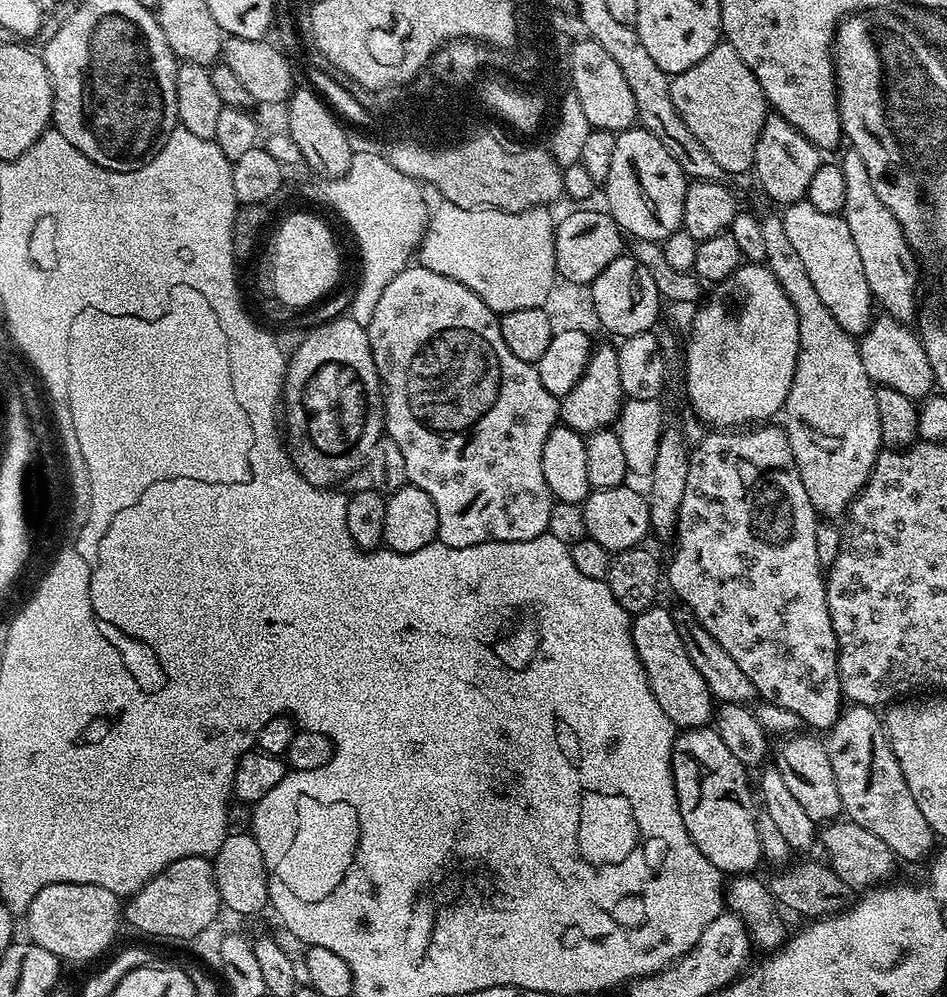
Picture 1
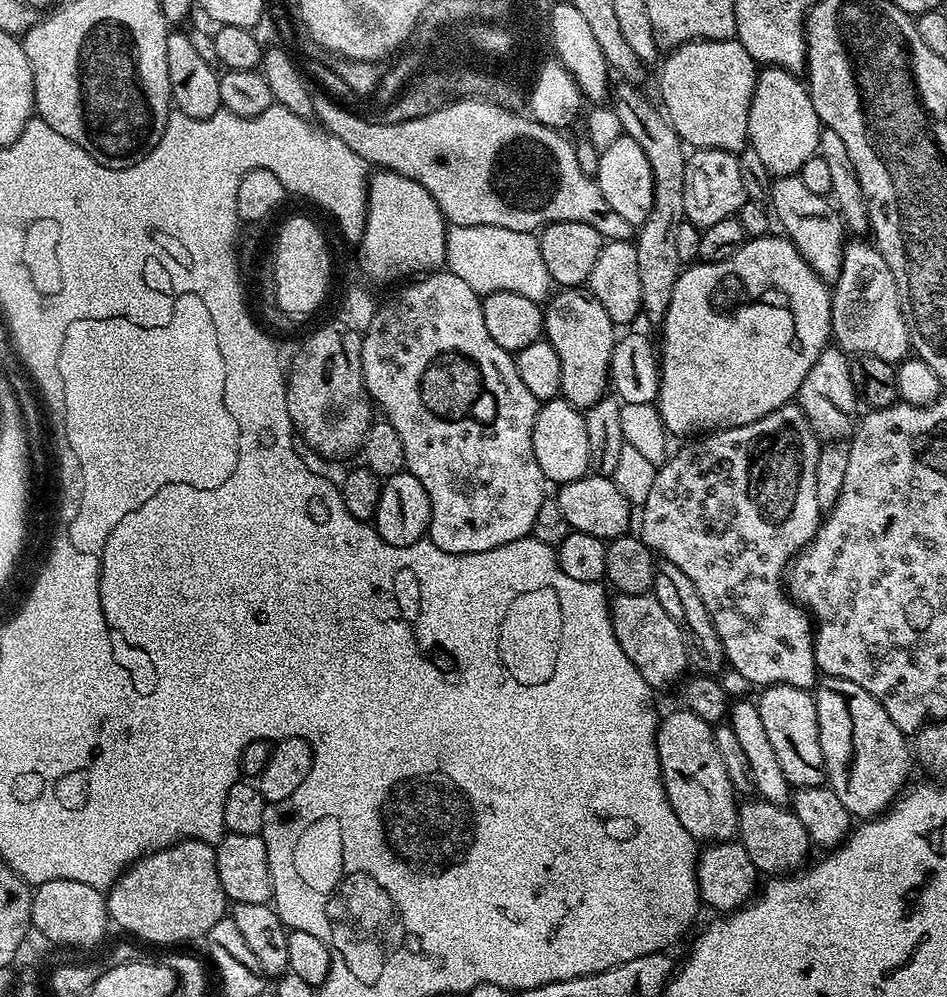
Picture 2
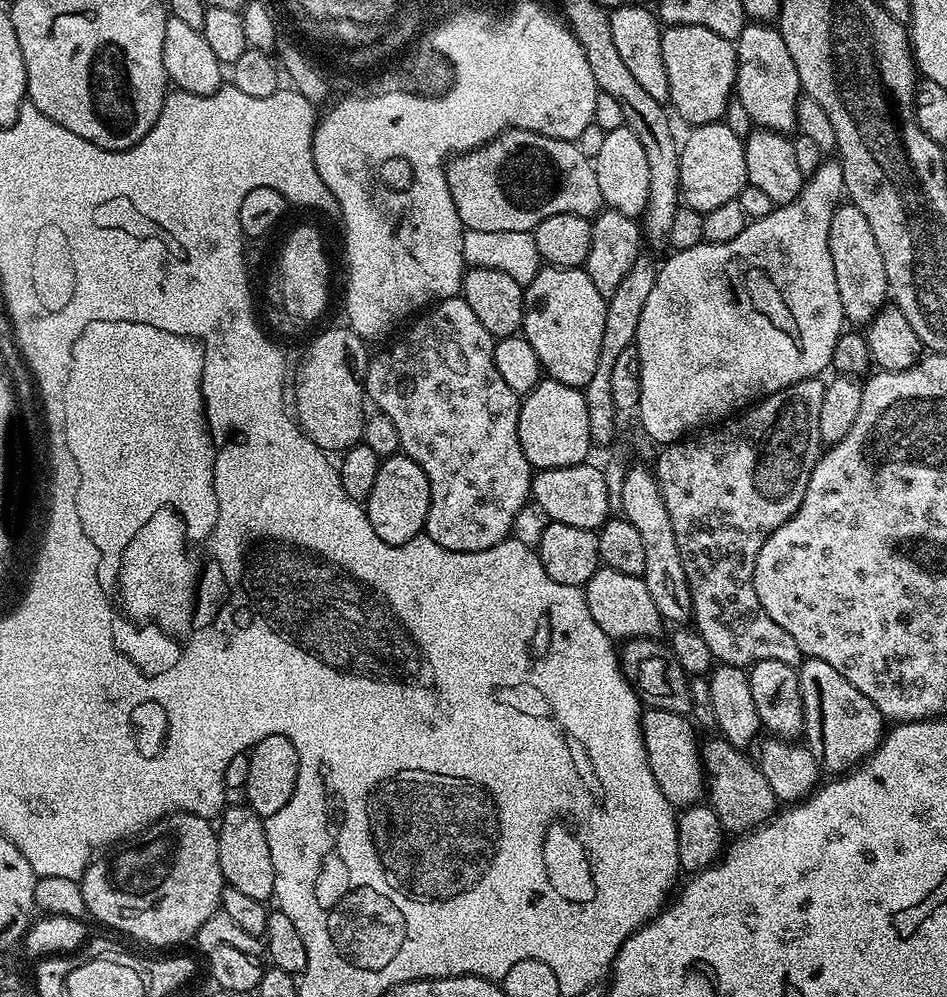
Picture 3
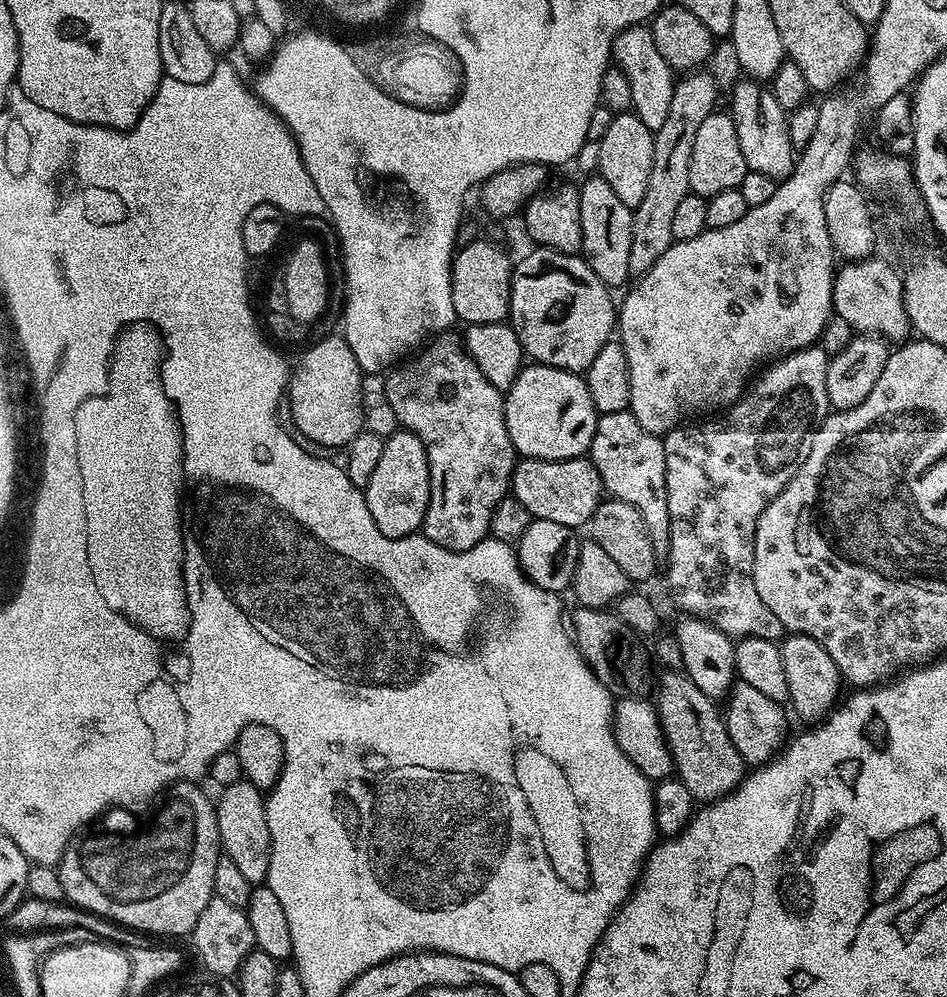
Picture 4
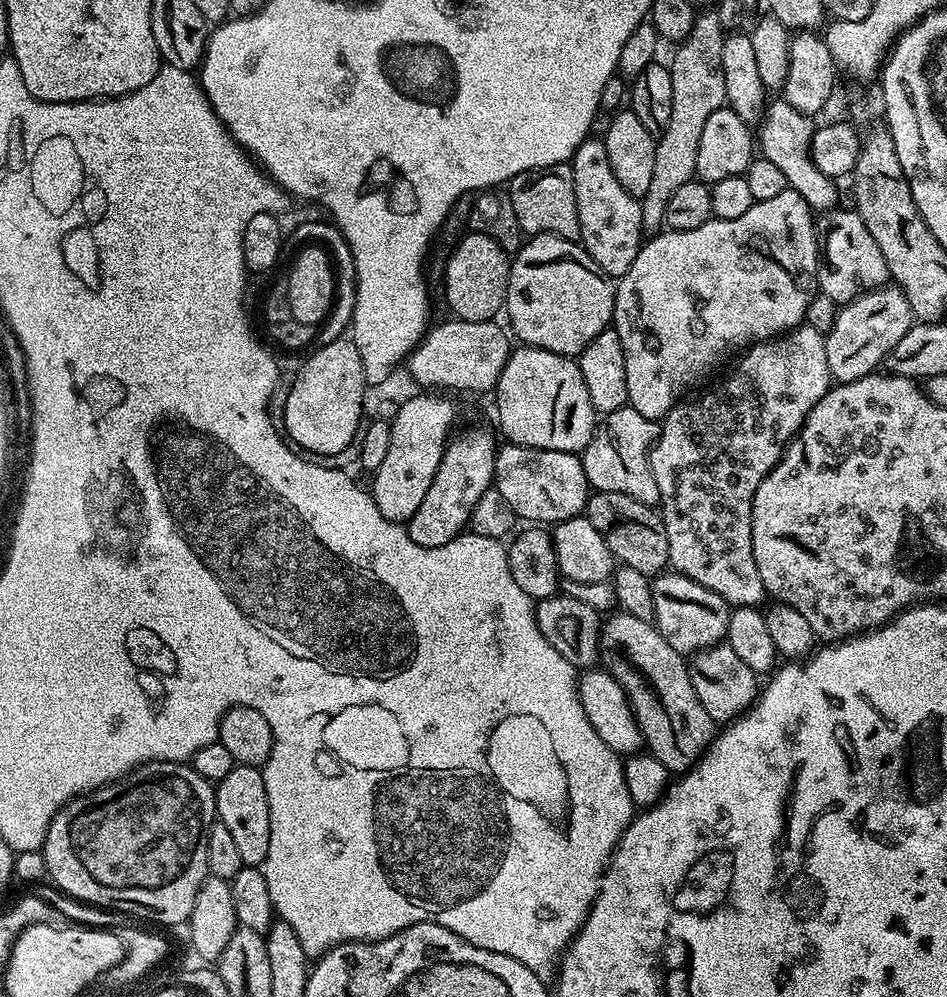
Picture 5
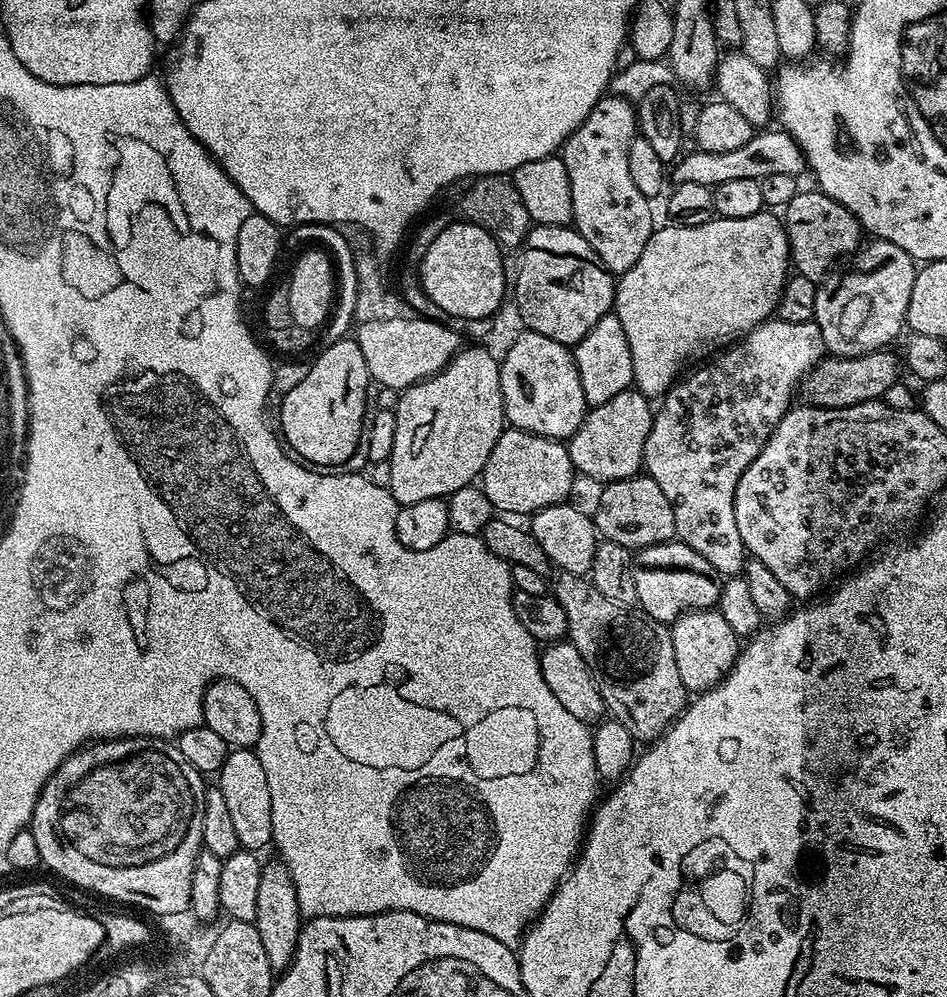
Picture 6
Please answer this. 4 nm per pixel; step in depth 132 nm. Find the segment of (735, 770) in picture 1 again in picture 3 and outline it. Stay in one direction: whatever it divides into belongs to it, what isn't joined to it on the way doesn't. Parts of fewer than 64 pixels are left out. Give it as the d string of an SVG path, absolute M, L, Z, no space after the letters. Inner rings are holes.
M648 708L643 713L640 725L644 735L646 758L650 762L650 774L658 782L658 790L666 794L672 807L683 810L705 795L704 765L700 758L701 745L696 744L696 732L687 715L667 712L661 708Z

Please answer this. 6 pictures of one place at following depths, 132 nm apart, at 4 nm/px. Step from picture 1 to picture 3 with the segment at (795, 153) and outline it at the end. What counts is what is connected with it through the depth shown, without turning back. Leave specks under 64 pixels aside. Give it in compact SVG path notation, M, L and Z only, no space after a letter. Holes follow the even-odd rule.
M768 22L745 23L736 45L735 99L746 106L753 125L768 128L772 132L791 133L796 128L796 107L802 95L798 70L786 42L782 42L779 27Z

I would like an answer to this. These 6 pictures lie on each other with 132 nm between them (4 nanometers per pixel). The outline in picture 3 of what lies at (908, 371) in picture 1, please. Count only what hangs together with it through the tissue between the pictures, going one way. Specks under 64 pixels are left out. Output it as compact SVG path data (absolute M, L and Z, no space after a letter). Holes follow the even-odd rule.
M851 202L837 207L830 222L830 258L834 258L834 278L838 278L838 298L842 298L844 319L849 325L867 325L889 299L886 266L878 250L878 242L870 230L870 222Z

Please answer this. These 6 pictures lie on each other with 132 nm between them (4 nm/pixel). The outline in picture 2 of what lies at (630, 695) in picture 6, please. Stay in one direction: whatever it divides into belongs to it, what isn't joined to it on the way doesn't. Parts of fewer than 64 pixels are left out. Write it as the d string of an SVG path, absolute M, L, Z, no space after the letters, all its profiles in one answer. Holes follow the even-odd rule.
M751 798L739 805L740 817L736 823L738 842L750 854L750 862L754 862L757 873L791 874L805 863L810 841L806 834L806 826L798 822L791 807L783 804L771 804L759 798Z

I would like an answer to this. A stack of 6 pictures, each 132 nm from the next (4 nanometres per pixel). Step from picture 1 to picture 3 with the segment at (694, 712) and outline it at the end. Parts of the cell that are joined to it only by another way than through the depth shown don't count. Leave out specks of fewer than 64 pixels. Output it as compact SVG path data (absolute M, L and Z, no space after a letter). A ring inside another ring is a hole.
M602 566L588 579L582 591L586 606L590 606L590 618L594 618L594 622L598 622L614 642L637 640L643 636L656 638L666 628L664 617L660 615L658 606L654 606L654 598L650 598L650 590L646 590L643 576L618 574L618 570Z

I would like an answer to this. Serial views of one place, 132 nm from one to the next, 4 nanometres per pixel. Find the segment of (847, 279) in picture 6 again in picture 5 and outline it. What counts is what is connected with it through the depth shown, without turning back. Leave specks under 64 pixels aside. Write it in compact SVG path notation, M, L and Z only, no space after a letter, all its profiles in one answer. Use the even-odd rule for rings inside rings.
M885 286L882 288L873 288L870 292L864 292L861 296L855 296L854 299L848 301L837 311L832 329L830 329L824 338L826 346L826 366L830 370L833 381L836 384L849 384L863 376L871 376L877 371L876 368L885 363L890 354L890 350L894 350L894 346L898 346L898 342L902 342L904 335L912 329L914 317L910 310L910 302L906 302L906 294L902 294L902 290L895 286Z

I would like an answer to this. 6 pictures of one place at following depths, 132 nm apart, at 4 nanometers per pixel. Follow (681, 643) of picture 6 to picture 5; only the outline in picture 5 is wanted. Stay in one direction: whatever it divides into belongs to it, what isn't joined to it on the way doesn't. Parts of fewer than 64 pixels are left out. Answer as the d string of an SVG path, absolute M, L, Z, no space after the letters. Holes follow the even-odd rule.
M726 642L695 653L688 664L688 673L694 686L694 694L698 694L698 702L702 702L702 710L710 714L713 725L731 724L749 711L758 699L758 673L750 670L750 666L746 666L746 662L742 662L742 658L738 658L738 654L734 654L734 650Z

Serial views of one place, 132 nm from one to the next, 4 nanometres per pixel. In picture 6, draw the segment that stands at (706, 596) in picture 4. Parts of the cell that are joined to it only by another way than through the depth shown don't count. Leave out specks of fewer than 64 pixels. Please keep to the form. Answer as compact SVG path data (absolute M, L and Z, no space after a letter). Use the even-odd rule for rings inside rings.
M769 318L721 352L724 352L721 356L713 355L704 362L709 364L701 363L697 372L689 371L664 393L646 438L642 468L647 476L658 482L662 494L670 498L679 543L698 553L713 573L727 578L741 575L746 561L742 534L738 534L738 522L734 518L734 494L738 490L738 482L742 474L746 474L750 462L758 458L780 419L793 407L800 381L819 360L824 359L826 349L822 330L815 320L786 322Z

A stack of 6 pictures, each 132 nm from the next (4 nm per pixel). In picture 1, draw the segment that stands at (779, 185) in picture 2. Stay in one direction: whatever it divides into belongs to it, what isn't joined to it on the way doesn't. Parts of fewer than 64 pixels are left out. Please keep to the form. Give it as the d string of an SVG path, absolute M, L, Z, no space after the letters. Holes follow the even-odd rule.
M805 198L796 204L787 205L783 209L782 219L790 243L794 245L794 250L798 250L798 258L802 258L802 266L806 266L806 274L818 298L822 298L826 310L834 314L834 322L838 322L838 326L842 326L842 330L854 338L863 336L874 319L874 301L866 274L862 270L858 246L854 246L850 226L846 226L843 215L822 214L822 210L810 206Z

